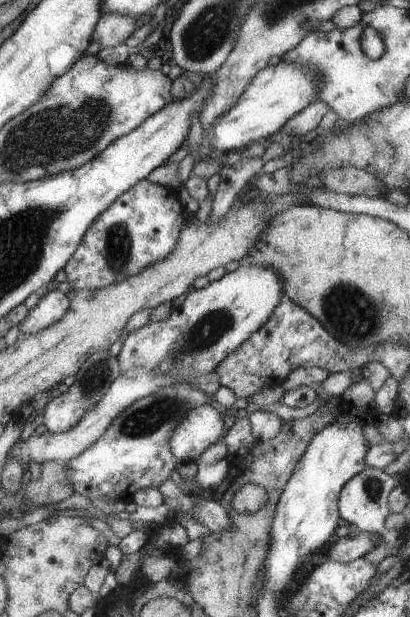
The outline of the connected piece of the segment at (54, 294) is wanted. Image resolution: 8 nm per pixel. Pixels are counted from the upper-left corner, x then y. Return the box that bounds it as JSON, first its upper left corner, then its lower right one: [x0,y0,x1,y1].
[19,289,69,336]

